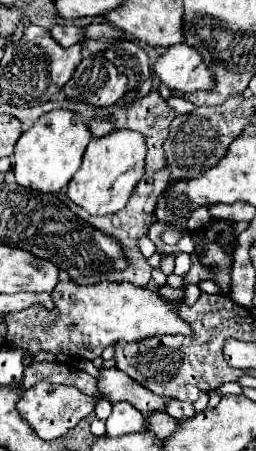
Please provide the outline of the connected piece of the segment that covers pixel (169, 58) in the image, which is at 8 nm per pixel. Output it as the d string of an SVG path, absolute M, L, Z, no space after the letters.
M184 42L166 48L154 62L154 72L160 82L172 90L194 92L214 88L212 74L200 60L200 54Z

